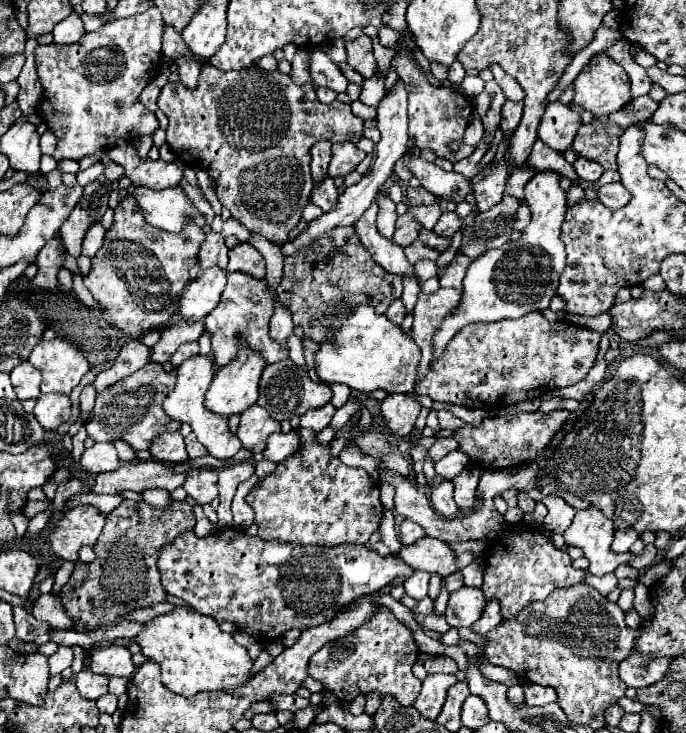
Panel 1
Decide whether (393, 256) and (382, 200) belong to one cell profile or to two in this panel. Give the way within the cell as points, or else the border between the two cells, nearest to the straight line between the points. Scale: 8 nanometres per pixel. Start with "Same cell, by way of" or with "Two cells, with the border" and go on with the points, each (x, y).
Two cells, with the border (376, 200), (378, 204), (378, 214), (376, 217), (376, 231), (379, 231), (379, 234), (383, 236), (384, 239), (392, 241)

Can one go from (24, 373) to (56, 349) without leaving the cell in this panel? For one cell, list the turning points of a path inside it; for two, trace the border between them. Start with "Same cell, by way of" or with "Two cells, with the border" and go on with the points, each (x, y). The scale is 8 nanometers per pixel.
Two cells, with the border (28, 361), (35, 368), (37, 368), (37, 370), (40, 370), (40, 375), (42, 375), (40, 391), (42, 393)

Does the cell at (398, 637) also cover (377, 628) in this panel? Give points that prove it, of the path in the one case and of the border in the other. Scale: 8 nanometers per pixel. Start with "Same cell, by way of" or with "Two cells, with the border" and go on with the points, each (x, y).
Same cell, by way of (403, 633), (392, 625)

